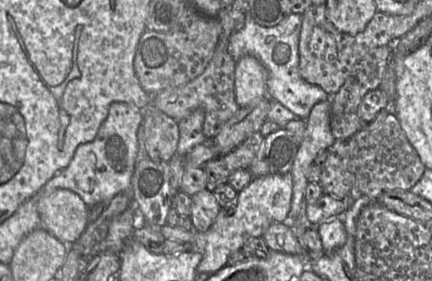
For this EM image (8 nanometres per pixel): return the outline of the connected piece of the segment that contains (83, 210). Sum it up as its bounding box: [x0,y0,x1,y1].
[38,189,89,243]

